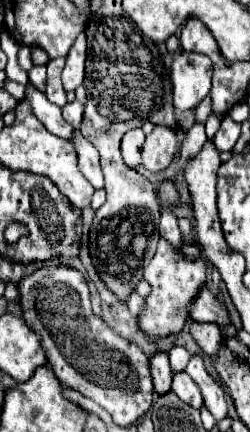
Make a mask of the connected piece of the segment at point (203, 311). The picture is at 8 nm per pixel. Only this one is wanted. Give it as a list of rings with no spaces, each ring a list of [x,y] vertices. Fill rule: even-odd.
[[[208,286],[200,288],[200,292],[196,294],[196,300],[192,300],[192,304],[188,306],[188,310],[190,310],[190,316],[196,322],[216,322],[220,328],[226,322],[230,322],[230,316],[226,312],[226,308],[222,308],[222,304],[208,290]]]

